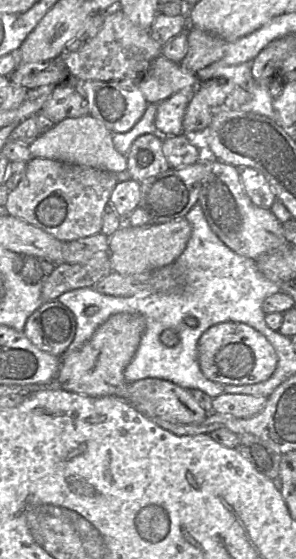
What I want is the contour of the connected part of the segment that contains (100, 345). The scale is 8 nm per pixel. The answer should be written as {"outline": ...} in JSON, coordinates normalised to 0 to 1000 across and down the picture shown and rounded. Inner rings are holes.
{"outline":[[[395,560],[372,565],[361,574],[328,587],[311,603],[274,623],[233,631],[223,630],[206,639],[199,664],[186,676],[189,691],[220,699],[284,708],[382,708],[419,716],[432,687],[419,676],[419,662],[470,621],[490,587],[490,569],[466,560]]]}

